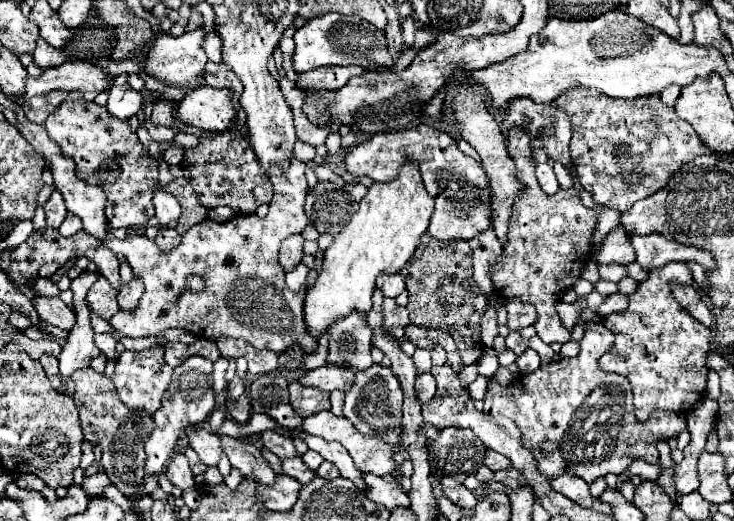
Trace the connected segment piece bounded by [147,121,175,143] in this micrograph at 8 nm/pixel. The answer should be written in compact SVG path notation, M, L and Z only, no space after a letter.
M147 121L147 129L149 129L149 135L153 137L153 141L157 141L157 143L165 143L165 141L171 141L175 137L173 129L155 127L155 125L151 125L151 121Z

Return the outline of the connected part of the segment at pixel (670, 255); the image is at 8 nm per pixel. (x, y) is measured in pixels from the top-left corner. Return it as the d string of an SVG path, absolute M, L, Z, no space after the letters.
M659 233L631 237L631 243L633 243L635 255L637 255L635 261L647 271L653 271L671 261L697 261L705 269L713 269L713 265L715 265L711 253L681 245L677 241L669 241Z

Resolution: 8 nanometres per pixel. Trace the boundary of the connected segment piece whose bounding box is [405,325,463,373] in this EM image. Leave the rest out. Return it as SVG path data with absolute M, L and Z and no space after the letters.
M407 325L405 327L405 339L409 339L415 347L421 347L421 349L433 349L437 343L443 345L443 349L447 351L451 363L455 365L455 371L457 373L461 371L463 363L459 361L459 351L457 351L453 339L447 333L435 331L435 329L421 329L417 325Z

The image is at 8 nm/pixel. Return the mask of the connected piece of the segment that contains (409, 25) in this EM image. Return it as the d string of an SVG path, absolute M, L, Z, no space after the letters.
M408 17L402 22L402 34L403 39L409 48L411 48L415 41L415 33L417 31L417 25L412 17Z

